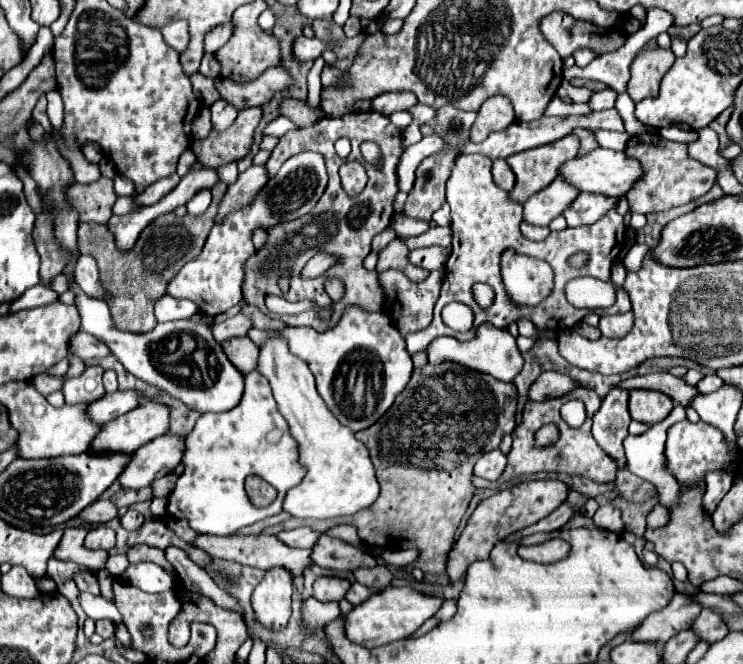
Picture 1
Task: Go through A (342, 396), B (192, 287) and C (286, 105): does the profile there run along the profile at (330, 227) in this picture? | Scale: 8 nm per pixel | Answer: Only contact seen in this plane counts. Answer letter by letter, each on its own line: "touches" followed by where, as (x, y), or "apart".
A: touches (337, 320)
B: touches (322, 193)
C: touches (310, 126)

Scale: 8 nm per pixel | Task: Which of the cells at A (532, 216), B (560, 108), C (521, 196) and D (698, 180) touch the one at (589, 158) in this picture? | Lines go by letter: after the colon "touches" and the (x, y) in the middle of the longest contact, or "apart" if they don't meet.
A: touches (568, 183)
B: apart
C: touches (563, 162)
D: touches (640, 166)

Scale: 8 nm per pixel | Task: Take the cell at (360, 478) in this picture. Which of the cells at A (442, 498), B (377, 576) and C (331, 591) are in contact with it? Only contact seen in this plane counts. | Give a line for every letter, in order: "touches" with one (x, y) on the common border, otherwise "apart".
A: touches (375, 474)
B: apart
C: apart

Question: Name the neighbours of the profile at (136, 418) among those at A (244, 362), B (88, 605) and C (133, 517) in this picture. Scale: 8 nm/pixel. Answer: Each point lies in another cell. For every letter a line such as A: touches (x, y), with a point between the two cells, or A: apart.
A: apart
B: apart
C: apart

